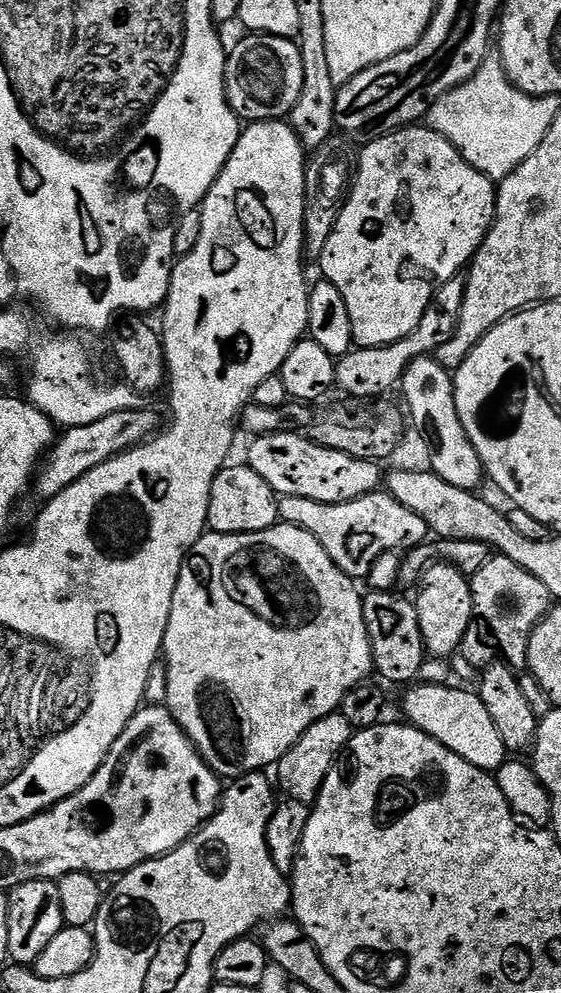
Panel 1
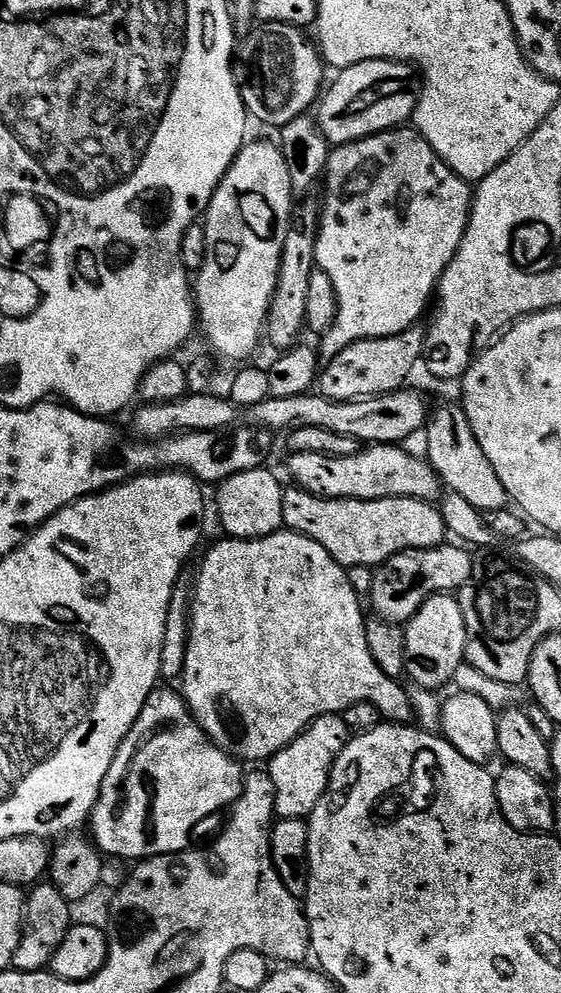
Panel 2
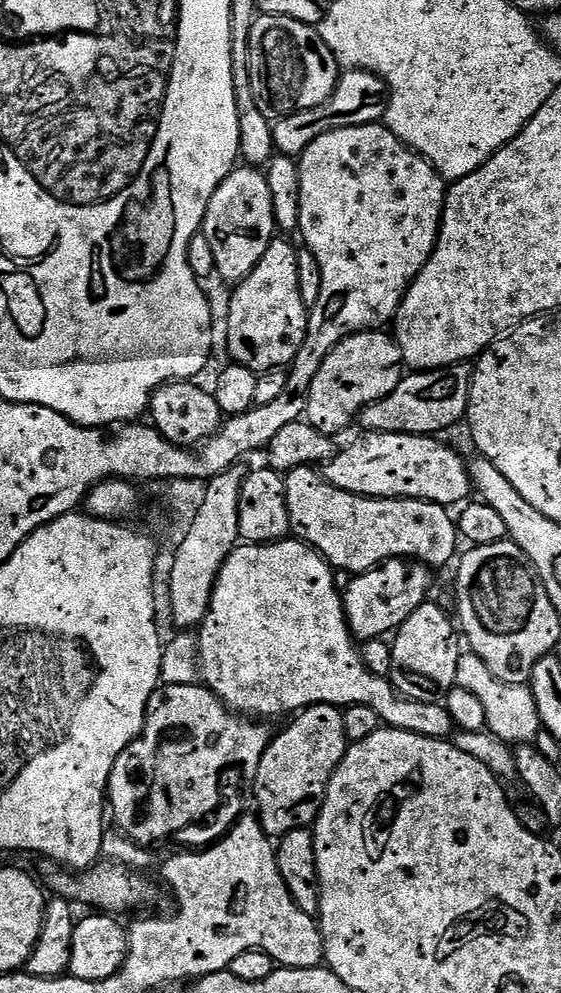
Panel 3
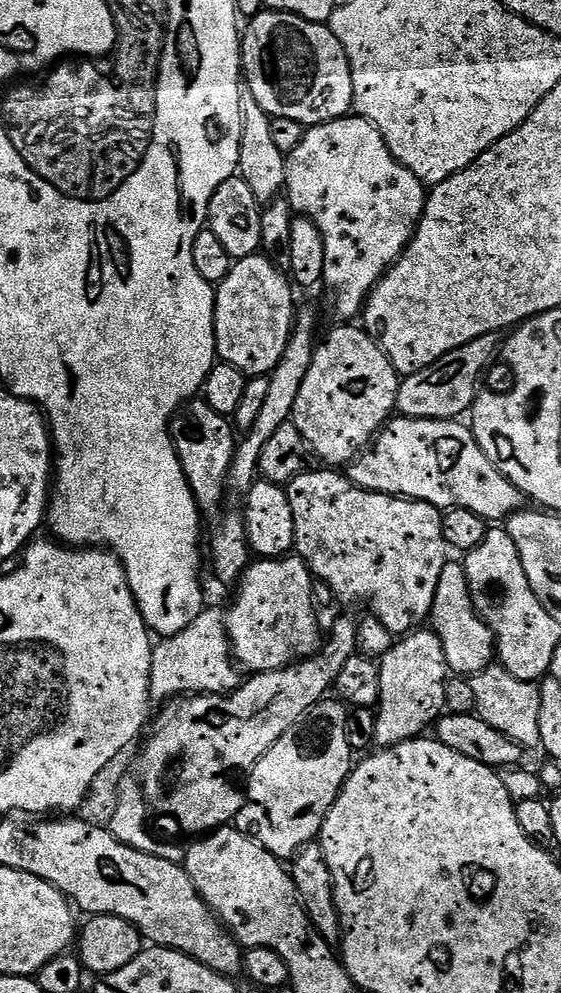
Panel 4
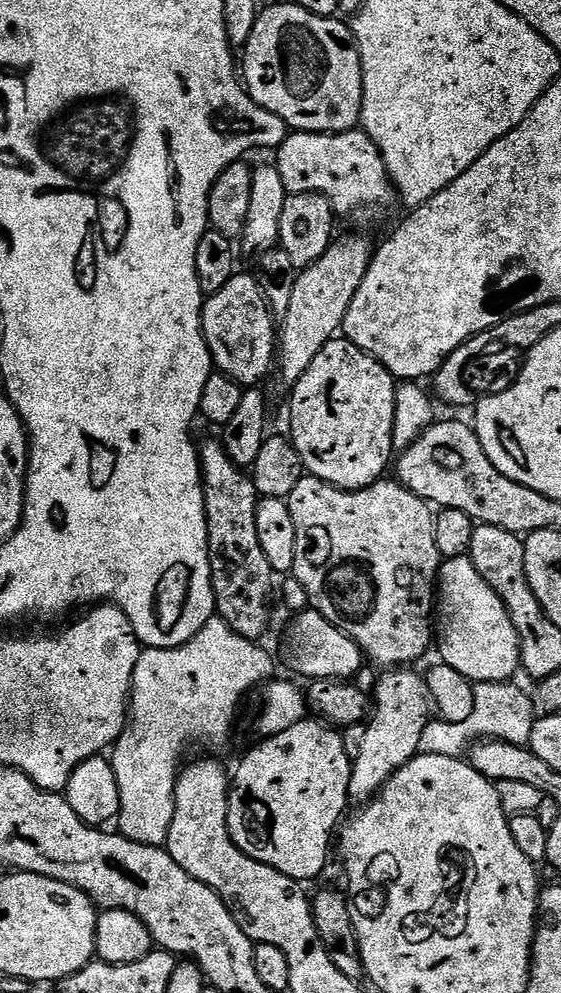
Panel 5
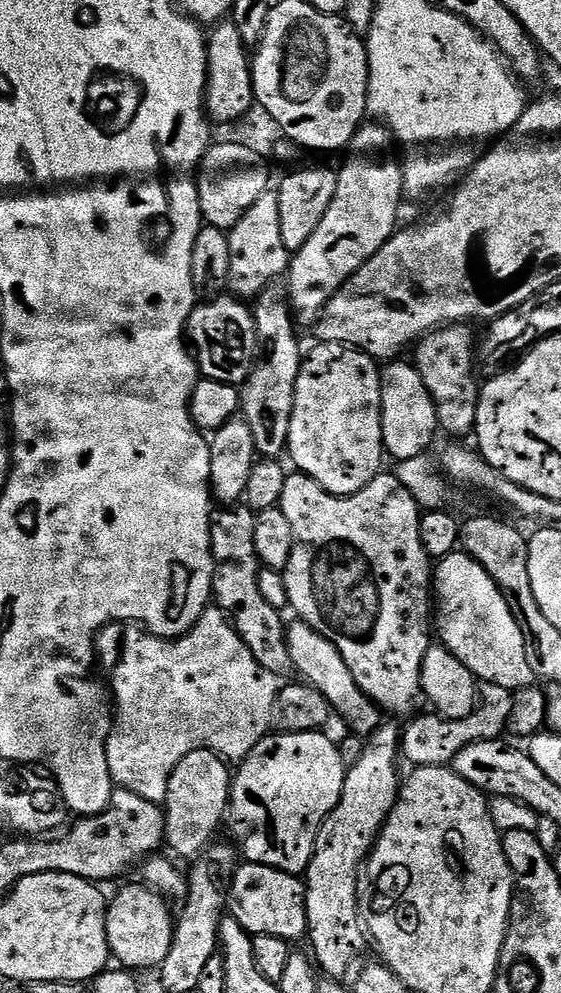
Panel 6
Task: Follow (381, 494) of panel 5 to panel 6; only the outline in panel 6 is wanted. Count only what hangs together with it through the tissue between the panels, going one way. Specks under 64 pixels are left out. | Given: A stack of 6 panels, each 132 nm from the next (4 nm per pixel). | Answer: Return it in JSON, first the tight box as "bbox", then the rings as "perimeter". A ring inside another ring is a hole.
{"bbox":[278,471,434,717],"perimeter":[[[293,471],[286,478],[286,486],[282,486],[282,498],[278,506],[282,510],[282,514],[286,514],[290,526],[294,530],[294,550],[290,554],[290,562],[282,573],[291,611],[296,611],[295,615],[301,621],[310,625],[314,631],[334,644],[346,665],[349,666],[354,681],[379,709],[385,713],[393,712],[396,716],[411,717],[417,711],[417,709],[415,710],[416,699],[421,699],[422,696],[420,686],[422,662],[434,640],[434,564],[422,546],[421,506],[395,474],[388,474],[388,476],[381,474],[374,477],[365,488],[358,490],[353,496],[331,496],[322,486],[318,486],[318,482],[314,482],[303,472],[297,471]]]}

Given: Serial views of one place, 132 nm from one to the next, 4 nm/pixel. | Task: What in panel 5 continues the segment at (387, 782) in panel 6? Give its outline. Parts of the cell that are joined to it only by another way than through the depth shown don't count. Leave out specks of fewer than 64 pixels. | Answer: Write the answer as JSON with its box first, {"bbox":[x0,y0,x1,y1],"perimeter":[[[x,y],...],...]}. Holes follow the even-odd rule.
{"bbox":[349,666,430,801],"perimeter":[[[400,666],[385,671],[388,673],[376,684],[375,704],[366,724],[366,738],[362,738],[362,750],[358,750],[352,760],[349,801],[371,800],[399,768],[406,766],[418,754],[422,730],[430,721],[430,697],[427,679],[412,670],[411,667]]]}

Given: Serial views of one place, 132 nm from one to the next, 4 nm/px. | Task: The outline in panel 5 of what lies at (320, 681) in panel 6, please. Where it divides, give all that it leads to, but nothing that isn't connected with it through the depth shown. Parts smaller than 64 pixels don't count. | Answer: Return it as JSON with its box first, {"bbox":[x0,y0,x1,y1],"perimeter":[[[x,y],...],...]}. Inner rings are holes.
{"bbox":[284,608,364,680],"perimeter":[[[313,608],[297,613],[292,620],[284,638],[284,658],[292,671],[308,680],[350,680],[356,677],[354,675],[364,663],[364,655],[348,635]]]}

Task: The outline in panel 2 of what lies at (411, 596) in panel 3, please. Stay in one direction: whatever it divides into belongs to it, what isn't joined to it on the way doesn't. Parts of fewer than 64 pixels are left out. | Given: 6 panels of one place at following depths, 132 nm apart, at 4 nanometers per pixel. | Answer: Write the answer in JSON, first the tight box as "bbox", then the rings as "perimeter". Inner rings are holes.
{"bbox":[366,542,474,626],"perimeter":[[[445,542],[437,548],[408,548],[394,554],[372,573],[372,588],[366,596],[372,600],[373,613],[379,619],[404,626],[432,596],[464,588],[472,577],[474,559],[473,553],[467,551],[471,552],[459,543]]]}

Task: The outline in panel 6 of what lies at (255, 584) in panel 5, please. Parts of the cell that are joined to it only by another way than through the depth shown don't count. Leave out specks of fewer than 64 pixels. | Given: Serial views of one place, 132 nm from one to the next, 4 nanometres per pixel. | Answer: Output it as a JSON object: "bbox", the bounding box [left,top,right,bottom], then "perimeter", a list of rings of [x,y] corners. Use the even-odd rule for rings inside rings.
{"bbox":[210,506,293,678],"perimeter":[[[224,506],[213,511],[210,522],[210,546],[214,558],[212,595],[215,607],[221,608],[225,616],[236,625],[236,633],[250,646],[250,654],[266,670],[284,678],[293,671],[290,650],[287,648],[286,620],[282,612],[270,606],[259,589],[262,569],[258,550],[254,550],[254,526],[256,513],[247,506]]]}

